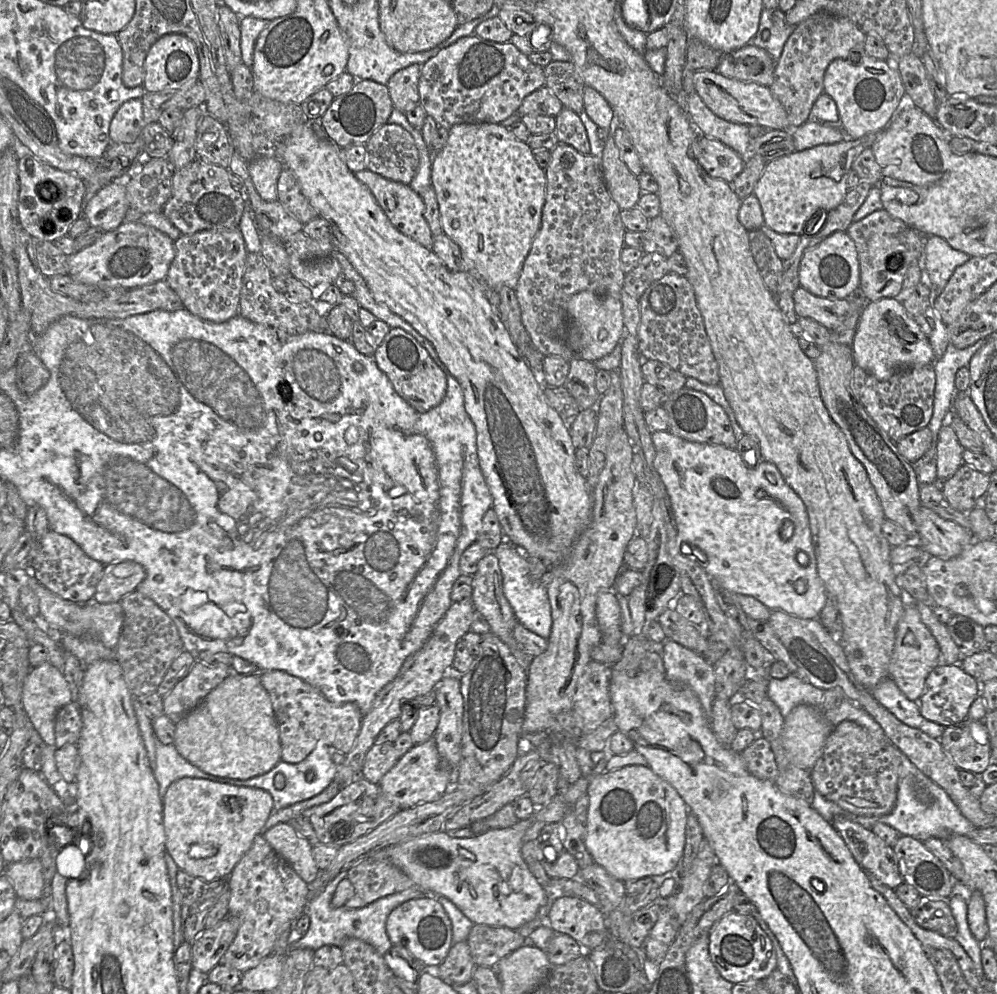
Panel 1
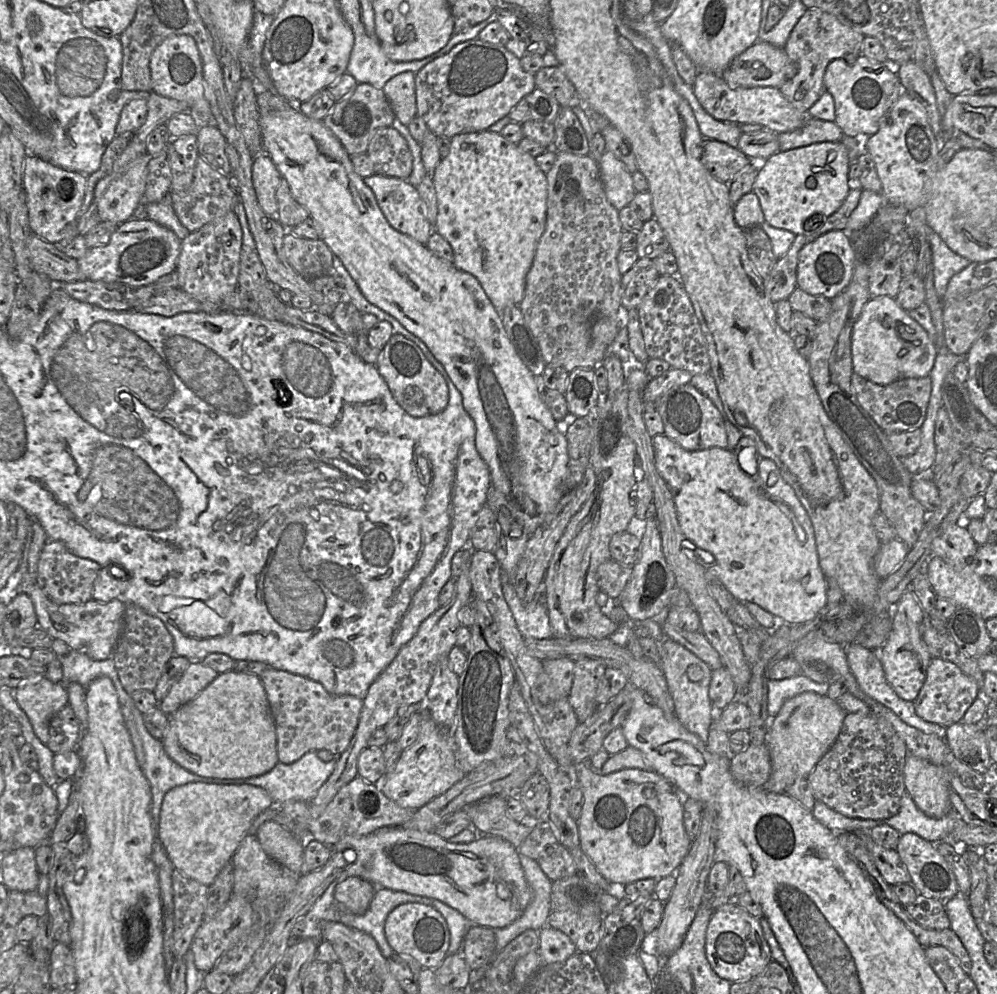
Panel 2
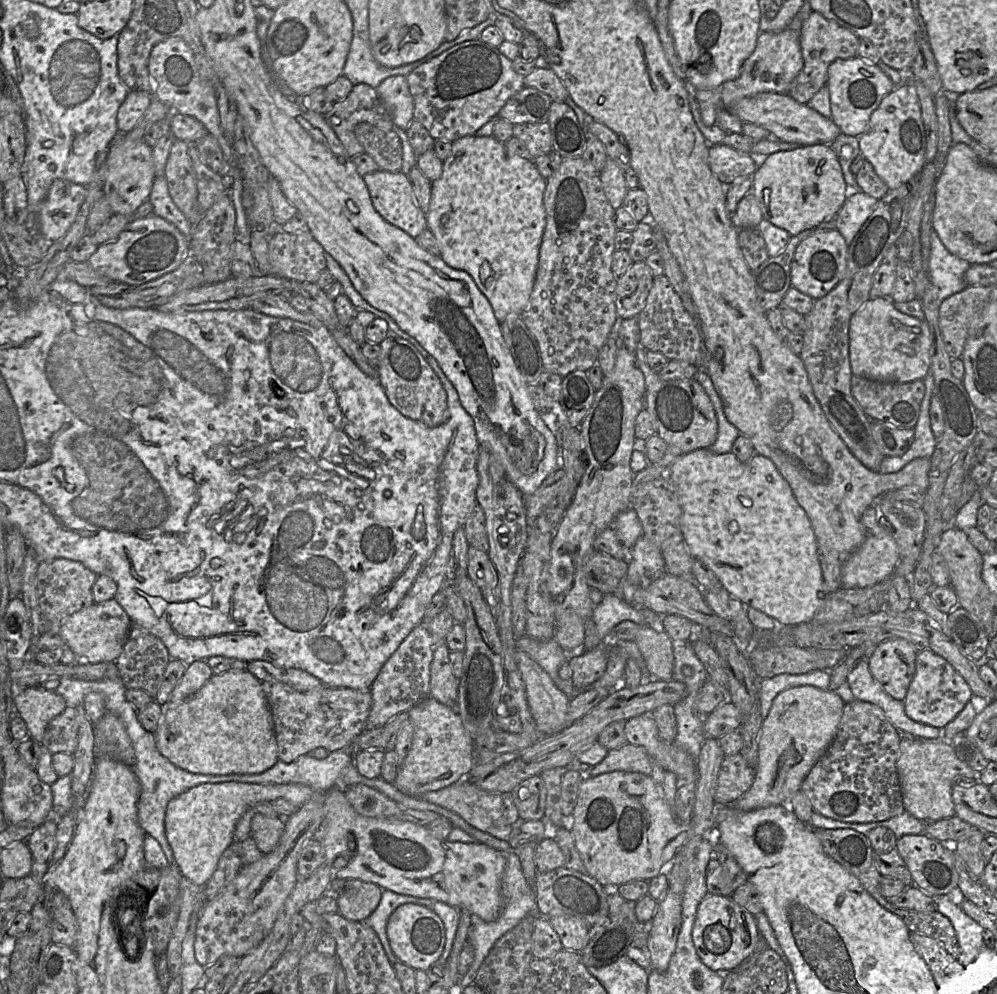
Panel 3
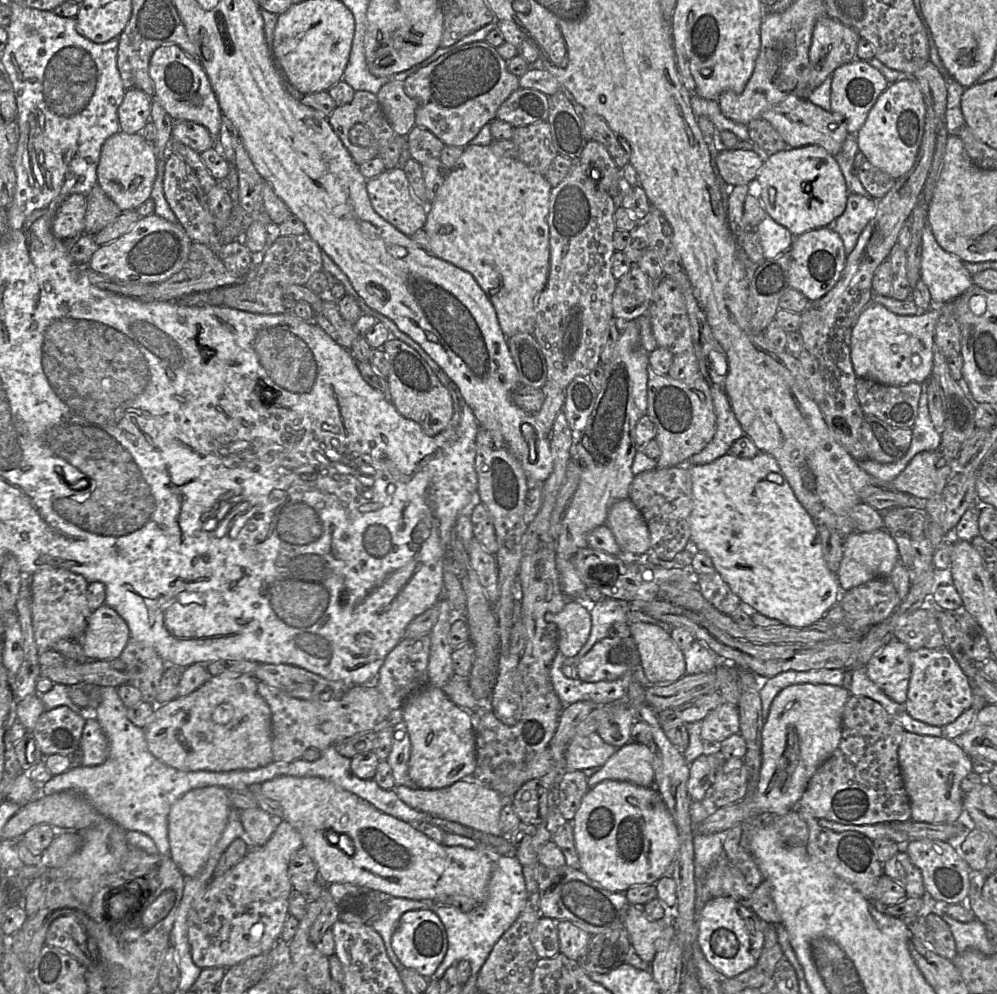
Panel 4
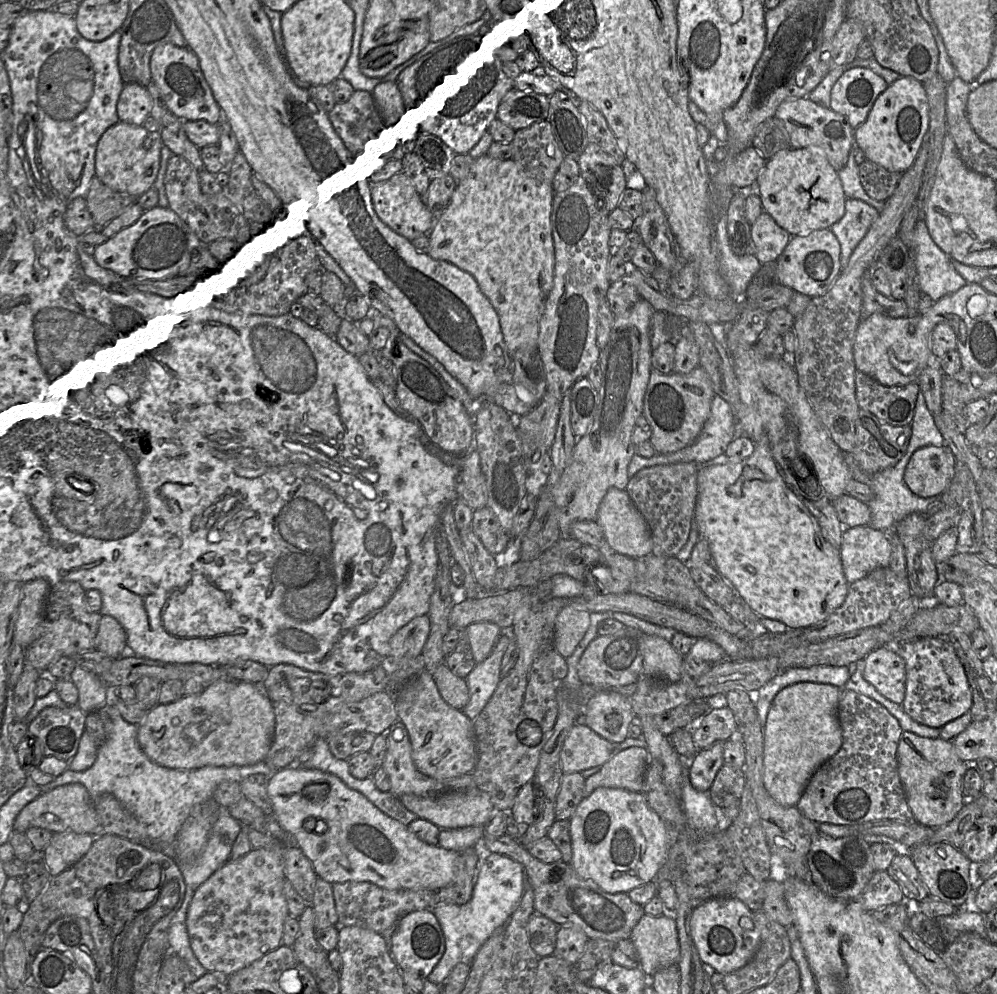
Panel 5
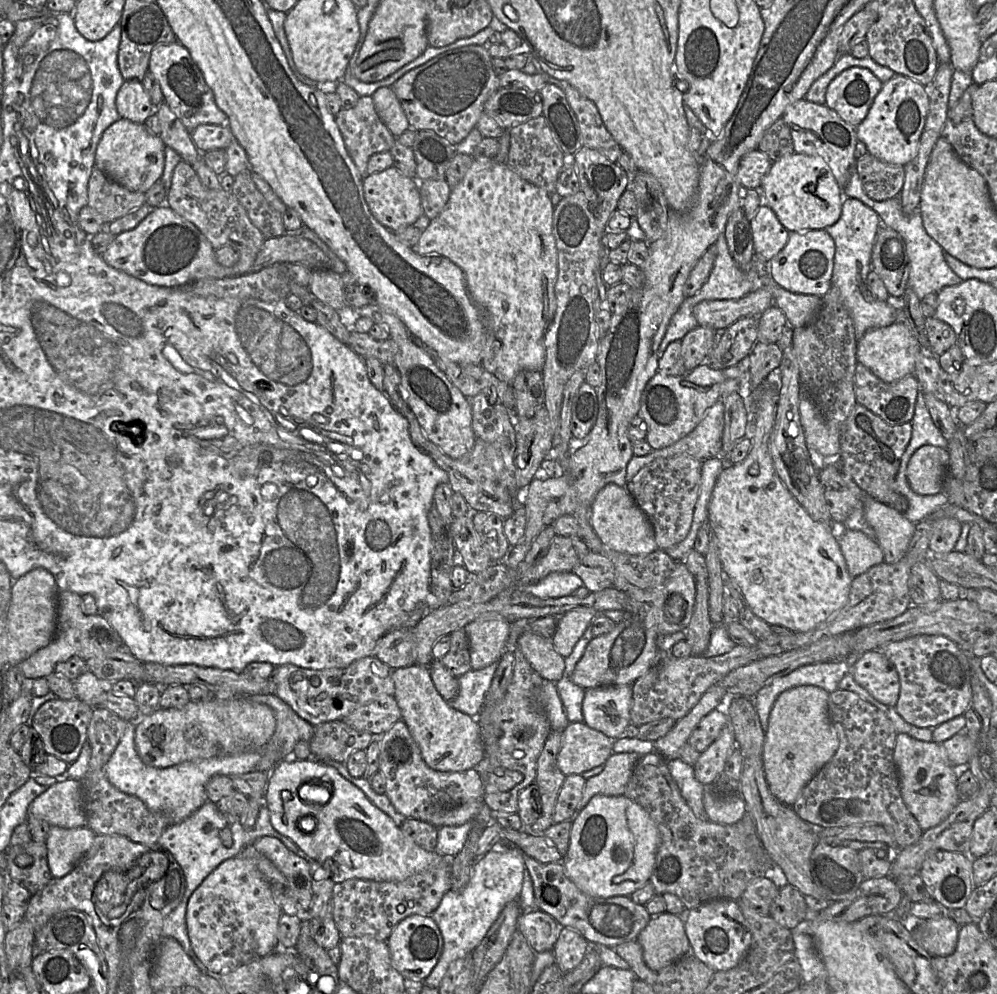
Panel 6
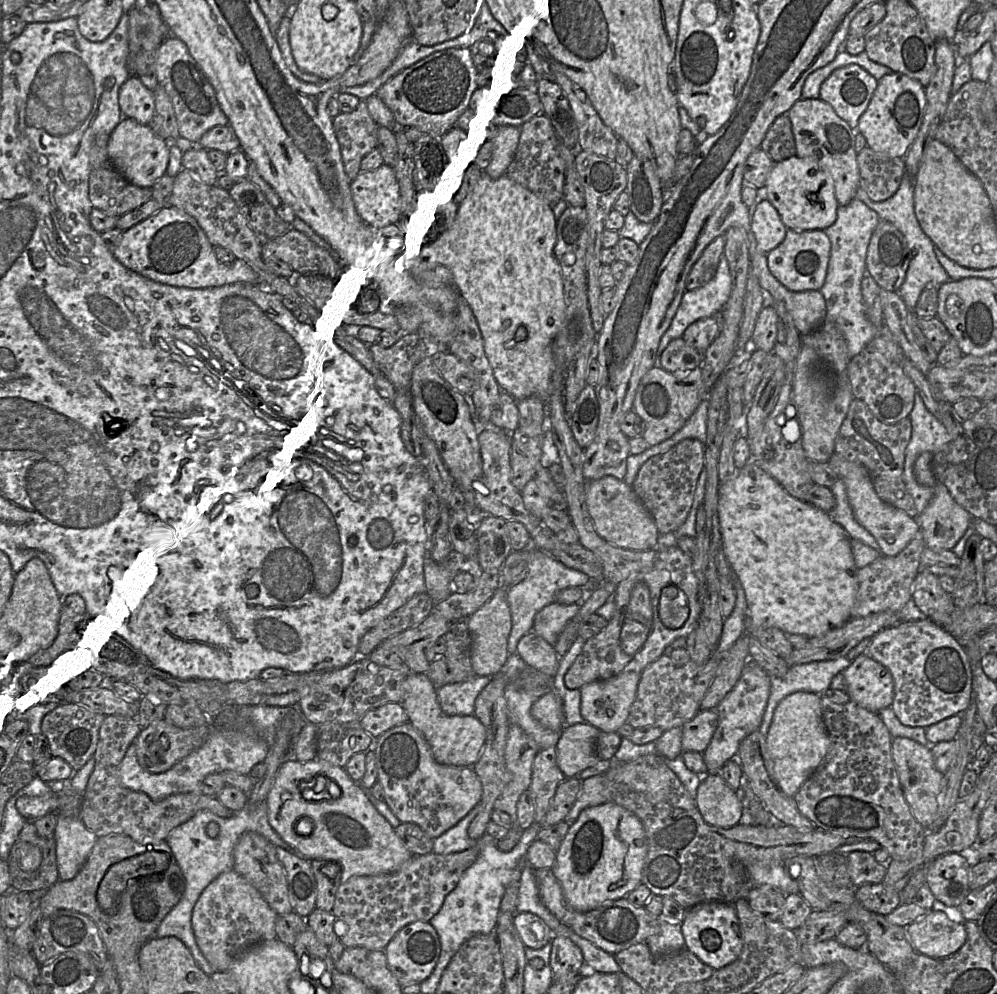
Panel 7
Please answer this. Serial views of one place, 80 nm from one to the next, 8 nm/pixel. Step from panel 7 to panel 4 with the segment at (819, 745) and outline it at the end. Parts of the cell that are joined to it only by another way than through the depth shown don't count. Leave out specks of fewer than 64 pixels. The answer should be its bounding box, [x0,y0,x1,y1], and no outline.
[694,684,850,834]

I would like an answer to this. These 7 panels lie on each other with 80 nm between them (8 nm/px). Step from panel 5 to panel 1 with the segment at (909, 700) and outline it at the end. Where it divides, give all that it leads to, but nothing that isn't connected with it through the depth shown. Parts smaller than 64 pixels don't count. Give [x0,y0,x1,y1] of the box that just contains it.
[918,664,978,726]

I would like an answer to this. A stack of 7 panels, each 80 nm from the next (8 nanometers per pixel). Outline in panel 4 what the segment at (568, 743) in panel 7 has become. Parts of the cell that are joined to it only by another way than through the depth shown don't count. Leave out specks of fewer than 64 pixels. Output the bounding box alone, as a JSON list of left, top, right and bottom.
[564,733,615,770]

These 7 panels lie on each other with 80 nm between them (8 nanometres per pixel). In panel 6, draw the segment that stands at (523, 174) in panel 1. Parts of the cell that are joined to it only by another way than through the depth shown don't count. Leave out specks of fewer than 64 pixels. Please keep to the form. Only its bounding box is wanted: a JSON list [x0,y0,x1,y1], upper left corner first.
[412,159,558,384]

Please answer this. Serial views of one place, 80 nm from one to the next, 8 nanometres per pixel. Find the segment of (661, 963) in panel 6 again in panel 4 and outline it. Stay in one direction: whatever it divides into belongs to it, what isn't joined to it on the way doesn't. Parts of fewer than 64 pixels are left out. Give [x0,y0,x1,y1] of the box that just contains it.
[624,904,675,964]

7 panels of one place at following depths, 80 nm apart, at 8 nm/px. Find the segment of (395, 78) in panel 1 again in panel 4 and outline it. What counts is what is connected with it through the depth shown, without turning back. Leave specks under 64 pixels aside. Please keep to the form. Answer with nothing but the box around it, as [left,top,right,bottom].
[376,82,417,137]

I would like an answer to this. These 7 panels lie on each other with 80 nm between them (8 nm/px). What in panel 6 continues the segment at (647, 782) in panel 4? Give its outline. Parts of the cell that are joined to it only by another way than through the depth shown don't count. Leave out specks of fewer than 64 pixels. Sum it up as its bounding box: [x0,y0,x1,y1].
[577,753,644,812]

